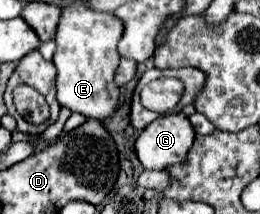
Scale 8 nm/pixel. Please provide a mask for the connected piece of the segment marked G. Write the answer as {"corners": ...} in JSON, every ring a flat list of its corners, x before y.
{"corners":[[183,113,161,115,135,139,135,153,145,169,165,169,185,161,195,131]]}

